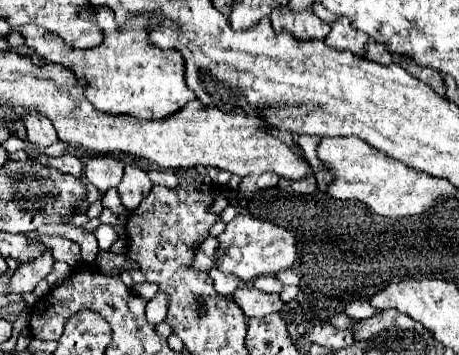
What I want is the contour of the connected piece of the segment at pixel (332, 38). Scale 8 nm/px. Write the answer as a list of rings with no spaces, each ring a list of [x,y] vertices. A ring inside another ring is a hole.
[[[337,18],[337,22],[331,26],[329,38],[325,40],[327,46],[339,48],[339,50],[351,50],[353,54],[359,54],[359,58],[365,58],[365,46],[369,42],[369,36],[357,30],[351,30],[351,24],[347,18]]]

